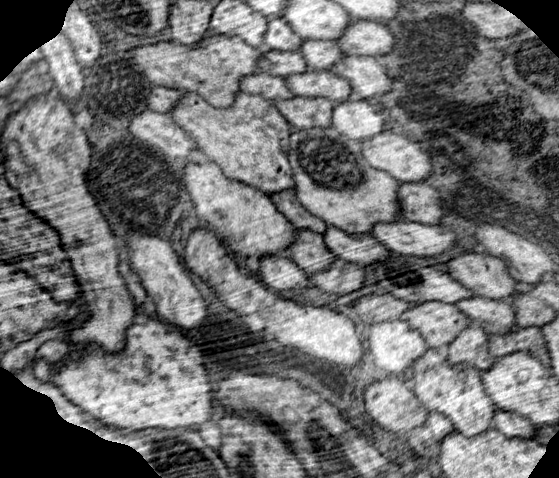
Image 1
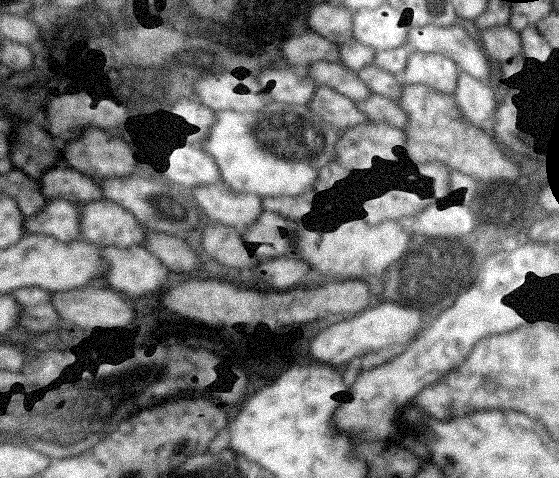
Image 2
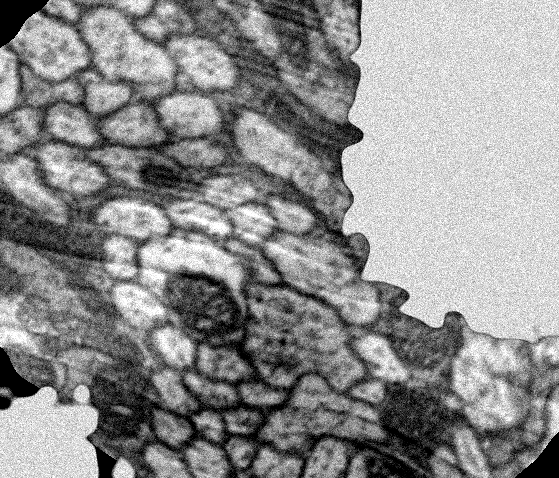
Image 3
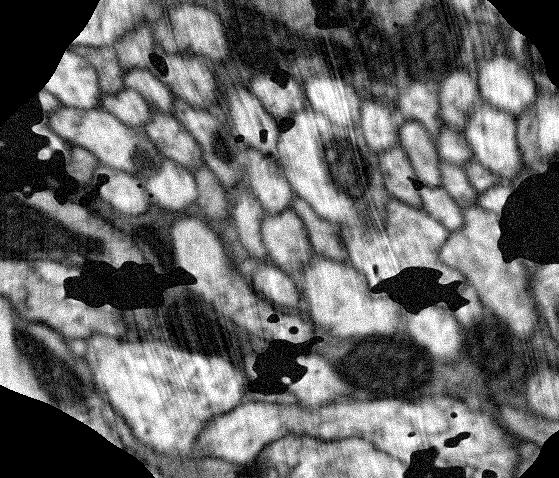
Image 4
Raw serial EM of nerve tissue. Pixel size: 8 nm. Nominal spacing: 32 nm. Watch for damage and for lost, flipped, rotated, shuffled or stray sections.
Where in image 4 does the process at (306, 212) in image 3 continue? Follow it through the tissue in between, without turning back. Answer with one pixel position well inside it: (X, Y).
(283, 292)

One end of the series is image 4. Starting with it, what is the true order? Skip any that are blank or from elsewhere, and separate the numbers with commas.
4, 2, 1, 3

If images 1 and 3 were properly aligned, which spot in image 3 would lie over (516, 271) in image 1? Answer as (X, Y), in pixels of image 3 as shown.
(40, 173)

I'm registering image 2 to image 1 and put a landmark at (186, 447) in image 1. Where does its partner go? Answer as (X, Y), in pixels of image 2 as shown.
(229, 465)

